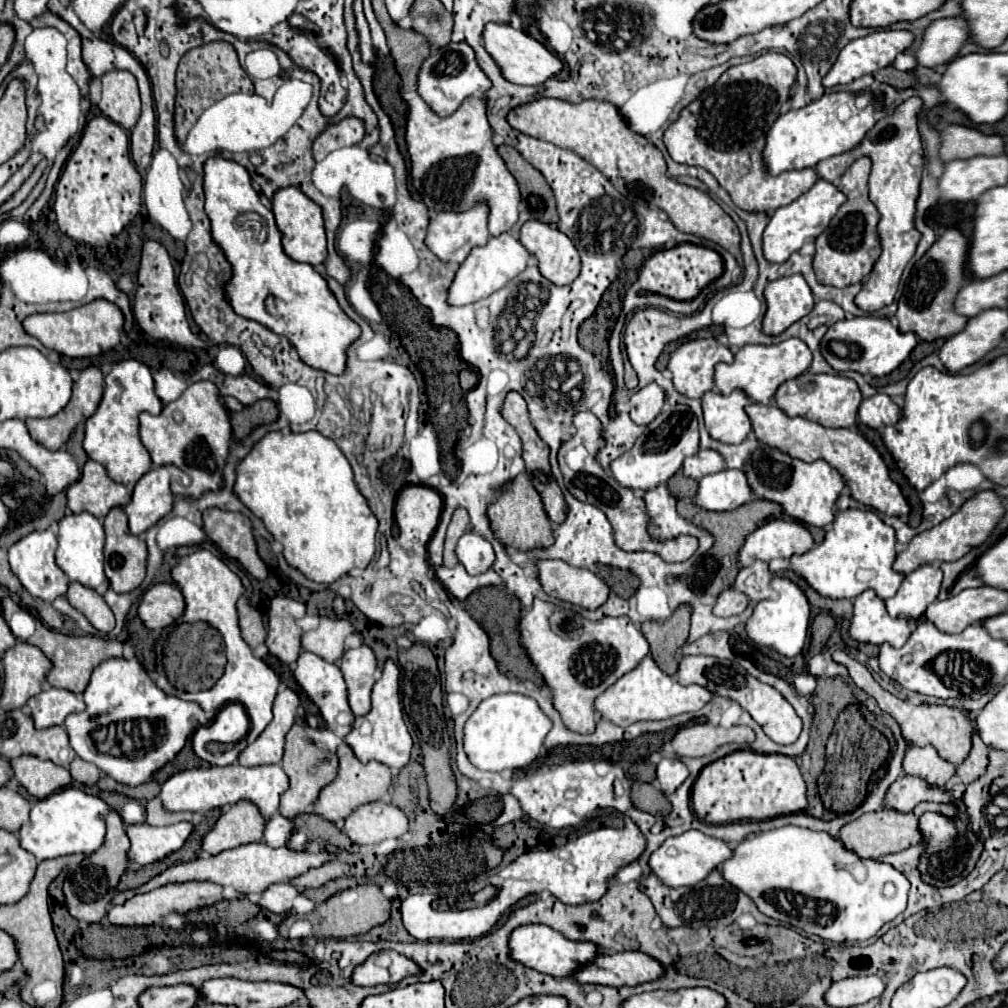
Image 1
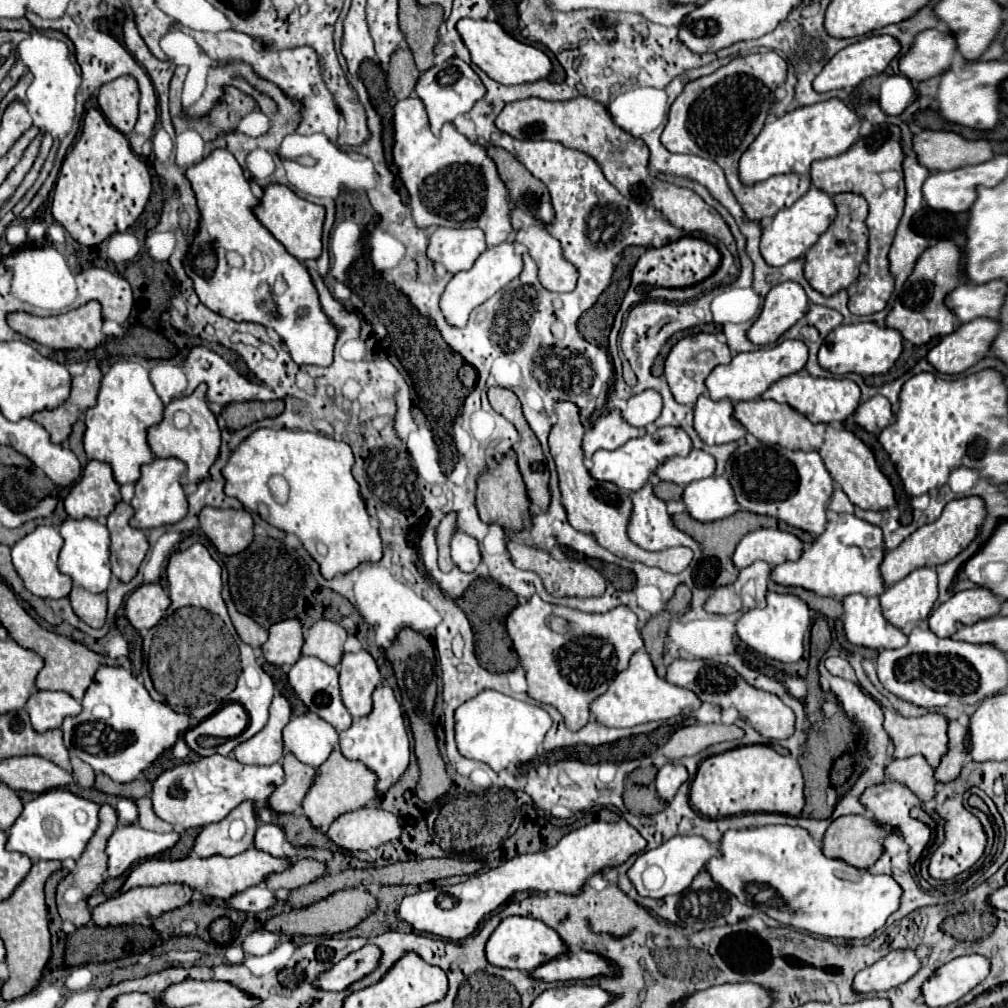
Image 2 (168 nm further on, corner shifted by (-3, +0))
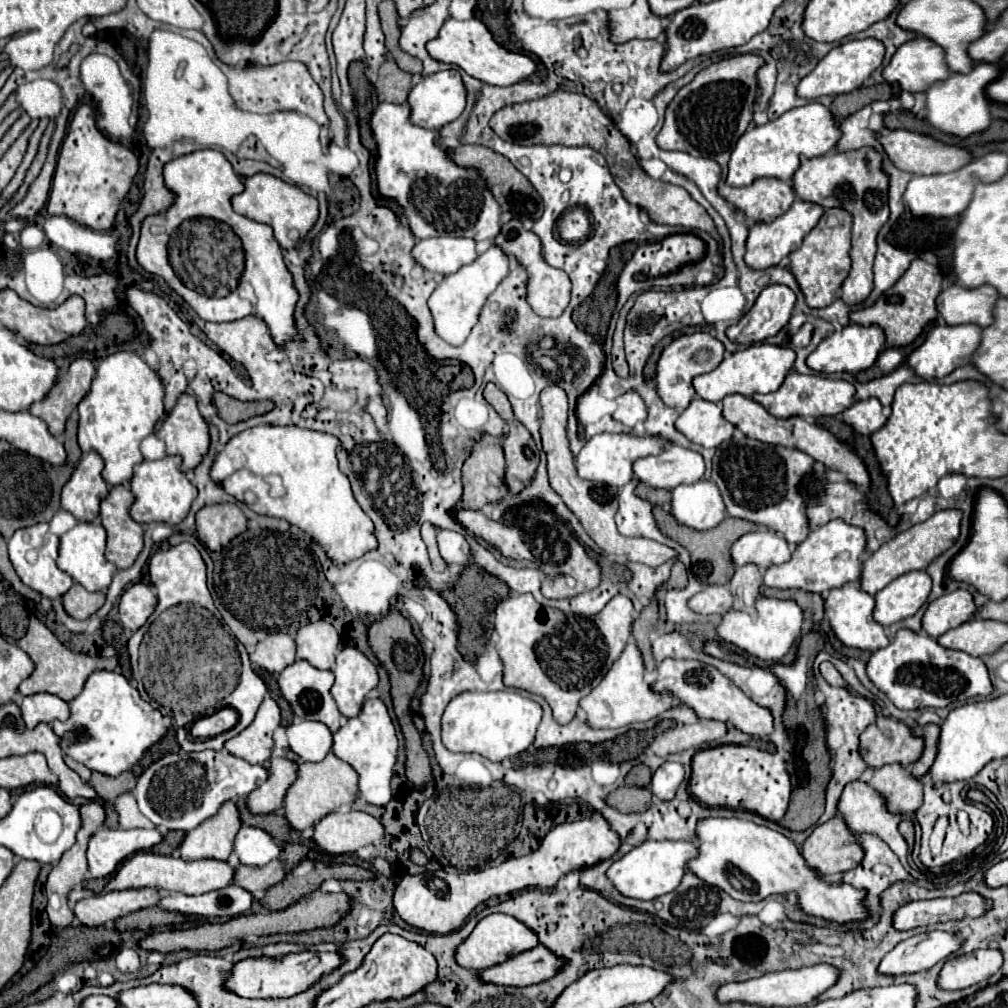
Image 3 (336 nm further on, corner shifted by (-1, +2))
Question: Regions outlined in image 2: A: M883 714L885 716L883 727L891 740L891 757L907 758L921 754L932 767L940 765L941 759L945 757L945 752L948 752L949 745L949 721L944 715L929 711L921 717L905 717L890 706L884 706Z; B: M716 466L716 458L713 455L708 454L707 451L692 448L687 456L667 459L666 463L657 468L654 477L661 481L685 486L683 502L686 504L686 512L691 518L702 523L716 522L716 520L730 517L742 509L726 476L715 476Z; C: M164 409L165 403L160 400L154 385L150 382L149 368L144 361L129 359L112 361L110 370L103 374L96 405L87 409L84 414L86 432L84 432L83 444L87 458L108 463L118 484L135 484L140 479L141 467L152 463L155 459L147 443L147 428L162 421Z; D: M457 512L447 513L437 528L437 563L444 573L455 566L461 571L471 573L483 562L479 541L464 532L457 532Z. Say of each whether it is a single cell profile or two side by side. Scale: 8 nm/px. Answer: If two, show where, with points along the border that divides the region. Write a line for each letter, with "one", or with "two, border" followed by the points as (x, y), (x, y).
A: one
B: two, border (714, 476), (710, 475), (696, 479), (685, 486)
C: one
D: two, border (456, 531), (450, 540), (451, 561), (455, 565)

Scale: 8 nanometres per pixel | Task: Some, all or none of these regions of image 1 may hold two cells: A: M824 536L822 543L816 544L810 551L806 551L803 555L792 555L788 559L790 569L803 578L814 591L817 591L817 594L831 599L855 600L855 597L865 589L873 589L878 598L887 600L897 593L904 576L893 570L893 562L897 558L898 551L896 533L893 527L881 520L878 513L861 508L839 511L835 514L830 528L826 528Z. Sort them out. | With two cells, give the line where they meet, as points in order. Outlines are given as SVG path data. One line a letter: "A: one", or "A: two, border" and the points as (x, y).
A: one

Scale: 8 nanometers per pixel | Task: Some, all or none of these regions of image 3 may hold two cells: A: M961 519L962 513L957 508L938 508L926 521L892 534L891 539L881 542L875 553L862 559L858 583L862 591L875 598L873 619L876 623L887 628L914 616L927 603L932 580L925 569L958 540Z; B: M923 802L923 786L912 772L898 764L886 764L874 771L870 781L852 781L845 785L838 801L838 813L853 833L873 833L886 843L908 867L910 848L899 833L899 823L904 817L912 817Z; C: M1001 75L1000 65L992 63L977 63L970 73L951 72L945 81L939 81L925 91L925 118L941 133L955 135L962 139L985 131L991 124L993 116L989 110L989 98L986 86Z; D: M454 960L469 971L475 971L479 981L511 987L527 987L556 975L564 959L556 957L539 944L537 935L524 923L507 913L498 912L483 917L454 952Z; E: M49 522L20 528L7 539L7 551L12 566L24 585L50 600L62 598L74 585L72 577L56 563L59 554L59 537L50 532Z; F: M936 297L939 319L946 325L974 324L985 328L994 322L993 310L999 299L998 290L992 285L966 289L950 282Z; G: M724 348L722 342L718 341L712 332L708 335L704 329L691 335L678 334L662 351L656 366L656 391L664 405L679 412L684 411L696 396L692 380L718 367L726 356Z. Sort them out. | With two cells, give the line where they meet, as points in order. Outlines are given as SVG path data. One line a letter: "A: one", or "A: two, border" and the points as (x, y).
A: two, border (924, 570), (916, 569), (904, 572), (872, 595)
B: two, border (867, 784), (883, 798), (885, 808), (889, 812), (900, 814), (903, 817)
C: one
D: two, border (538, 944), (509, 956), (496, 964), (481, 968), (476, 973)
E: one
F: one
G: one

